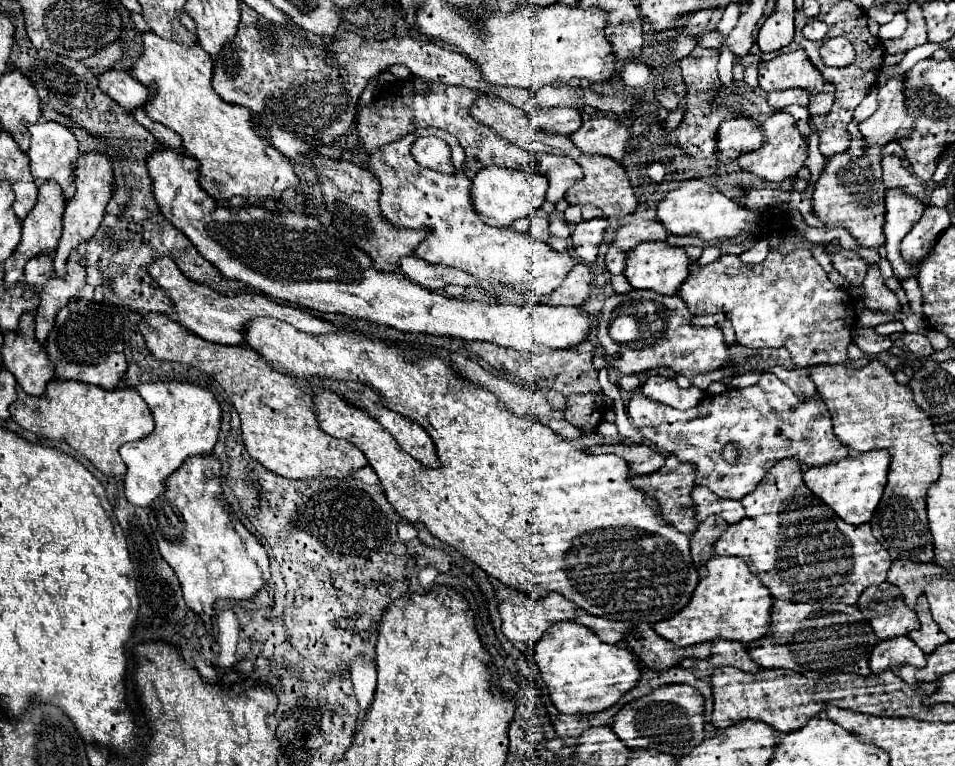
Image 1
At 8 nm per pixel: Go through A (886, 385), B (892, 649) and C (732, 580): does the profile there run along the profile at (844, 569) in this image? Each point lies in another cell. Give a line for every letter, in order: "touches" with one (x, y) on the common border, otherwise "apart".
A: touches (879, 541)
B: apart
C: touches (750, 571)

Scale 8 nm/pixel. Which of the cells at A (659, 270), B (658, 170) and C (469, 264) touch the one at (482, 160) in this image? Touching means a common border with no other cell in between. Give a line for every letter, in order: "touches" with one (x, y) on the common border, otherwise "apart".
A: apart
B: apart
C: touches (426, 127)

